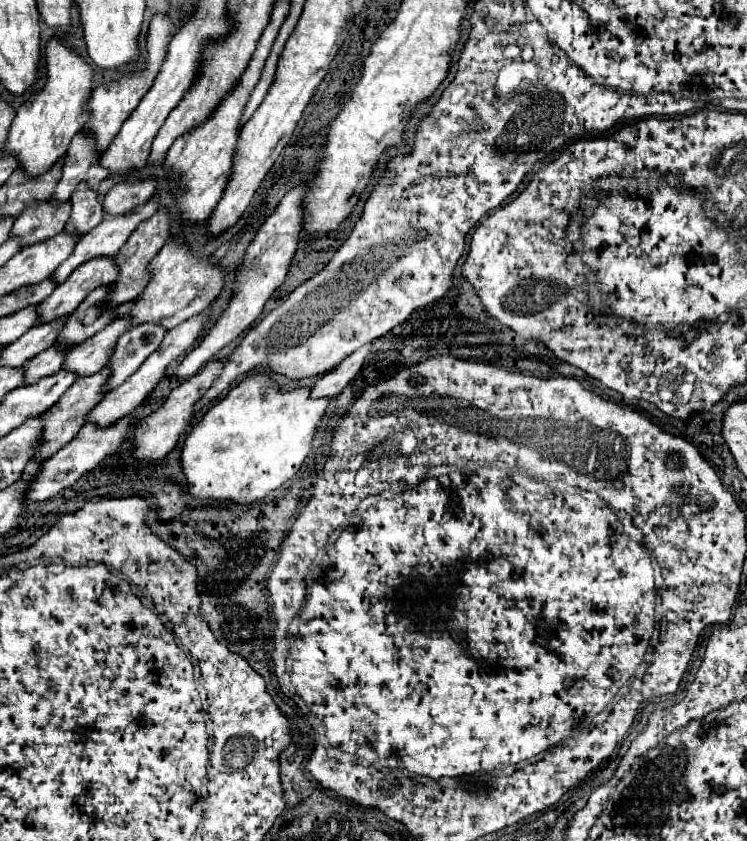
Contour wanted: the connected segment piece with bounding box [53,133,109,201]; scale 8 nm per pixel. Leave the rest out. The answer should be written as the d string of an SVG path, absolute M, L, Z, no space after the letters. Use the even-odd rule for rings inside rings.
M77 133L77 137L73 137L67 149L63 177L53 197L57 201L67 201L81 181L87 181L89 187L95 189L107 175L109 169L101 165L101 153L93 149L93 137L85 137L85 133Z

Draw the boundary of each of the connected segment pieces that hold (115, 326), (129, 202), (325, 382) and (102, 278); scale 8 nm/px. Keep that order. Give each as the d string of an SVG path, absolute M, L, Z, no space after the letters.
M123 317L113 319L101 333L95 333L81 345L69 349L65 357L65 369L77 371L79 375L97 373L113 355L113 345L117 345L117 337L121 337L121 333L125 333L129 327L129 321L125 321Z
M145 177L143 181L117 183L103 199L103 209L109 215L125 215L137 205L143 205L155 193L157 177Z
M373 343L363 345L361 349L357 349L355 353L351 353L347 359L343 359L335 369L331 369L329 373L325 373L315 385L313 385L313 397L335 397L339 395L361 371L369 351L371 351Z
M95 257L95 261L79 265L67 277L67 281L59 283L57 289L39 305L41 321L49 323L57 317L73 313L93 289L113 283L113 277L117 277L117 265L113 265L113 257Z

